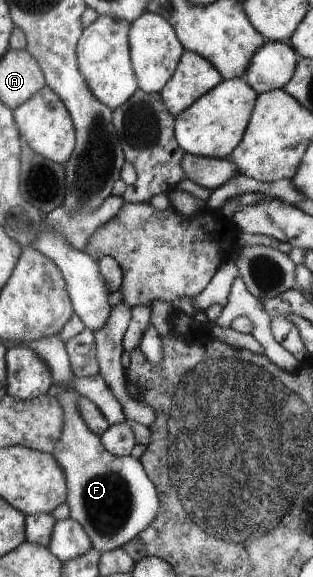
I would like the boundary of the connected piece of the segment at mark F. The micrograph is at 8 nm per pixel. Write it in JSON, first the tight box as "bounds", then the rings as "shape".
{"bounds":[53,389,160,553],"shape":[[[70,389],[57,397],[65,412],[65,429],[61,439],[57,442],[53,455],[56,457],[58,464],[65,470],[69,489],[67,503],[70,517],[82,525],[91,540],[92,547],[102,553],[122,548],[124,543],[131,541],[145,528],[148,528],[159,511],[160,503],[156,487],[145,473],[142,463],[132,455],[111,455],[102,446],[100,436],[95,435],[84,424],[76,410],[76,399],[79,395],[75,390]]]}

